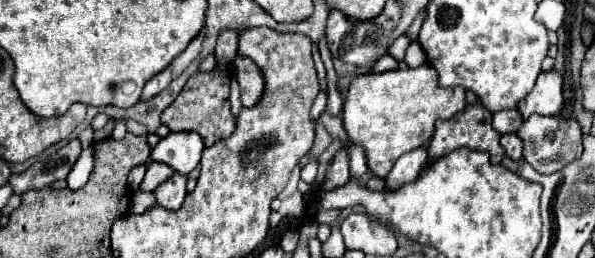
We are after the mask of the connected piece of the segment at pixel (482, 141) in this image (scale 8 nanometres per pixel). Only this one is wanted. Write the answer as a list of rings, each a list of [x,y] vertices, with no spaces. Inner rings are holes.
[[[477,99],[475,103],[469,103],[465,105],[463,111],[459,111],[457,115],[453,115],[451,119],[441,119],[435,123],[435,133],[433,133],[433,139],[427,147],[429,151],[429,161],[433,159],[439,159],[443,155],[449,155],[451,151],[459,149],[459,147],[469,147],[469,149],[477,149],[477,151],[485,151],[491,155],[491,161],[493,163],[501,163],[501,159],[505,157],[505,151],[499,143],[501,135],[493,129],[493,113],[489,109],[485,109],[485,105],[481,105],[481,101]]]

